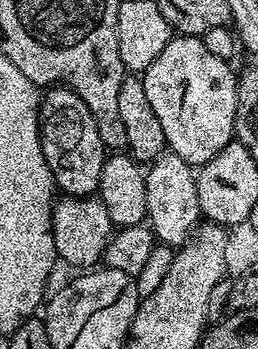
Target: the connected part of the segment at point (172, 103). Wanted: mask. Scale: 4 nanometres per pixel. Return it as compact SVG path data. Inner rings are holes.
M179 34L172 38L157 54L153 66L142 73L145 95L149 97L149 106L153 106L153 114L157 114L157 122L161 122L161 130L165 130L167 148L176 152L186 164L201 166L209 162L226 145L232 143L235 136L235 115L237 114L237 90L239 82L236 73L231 73L232 65L226 60L216 58L205 46L198 35Z

